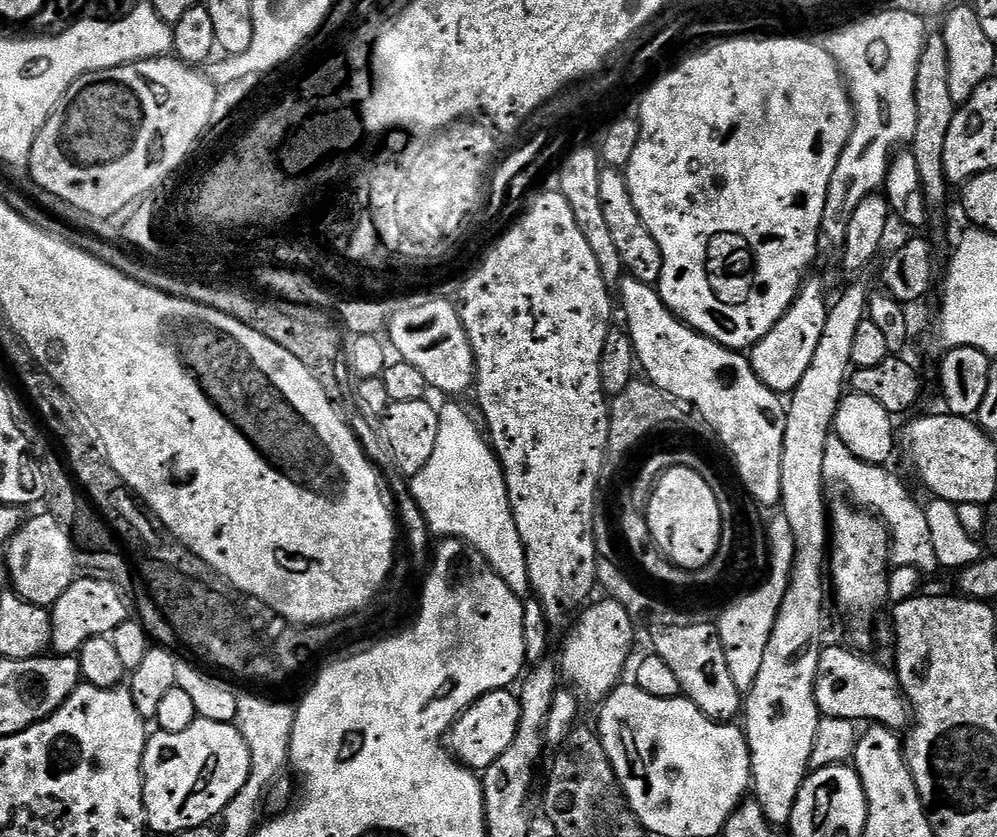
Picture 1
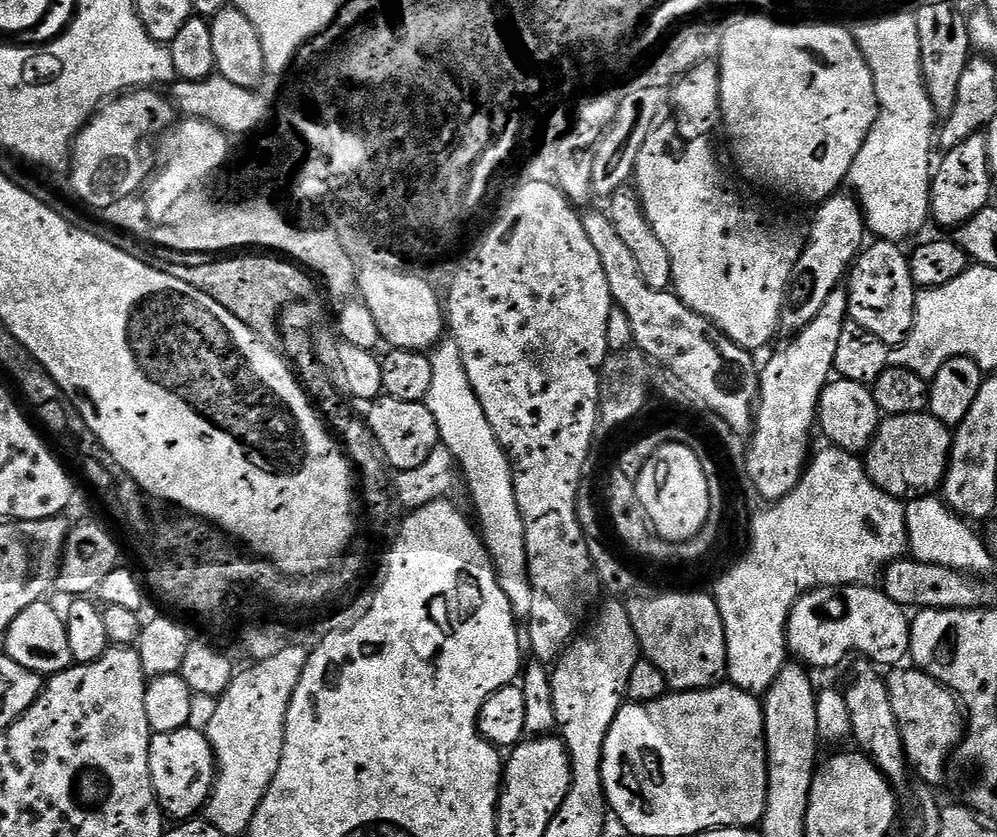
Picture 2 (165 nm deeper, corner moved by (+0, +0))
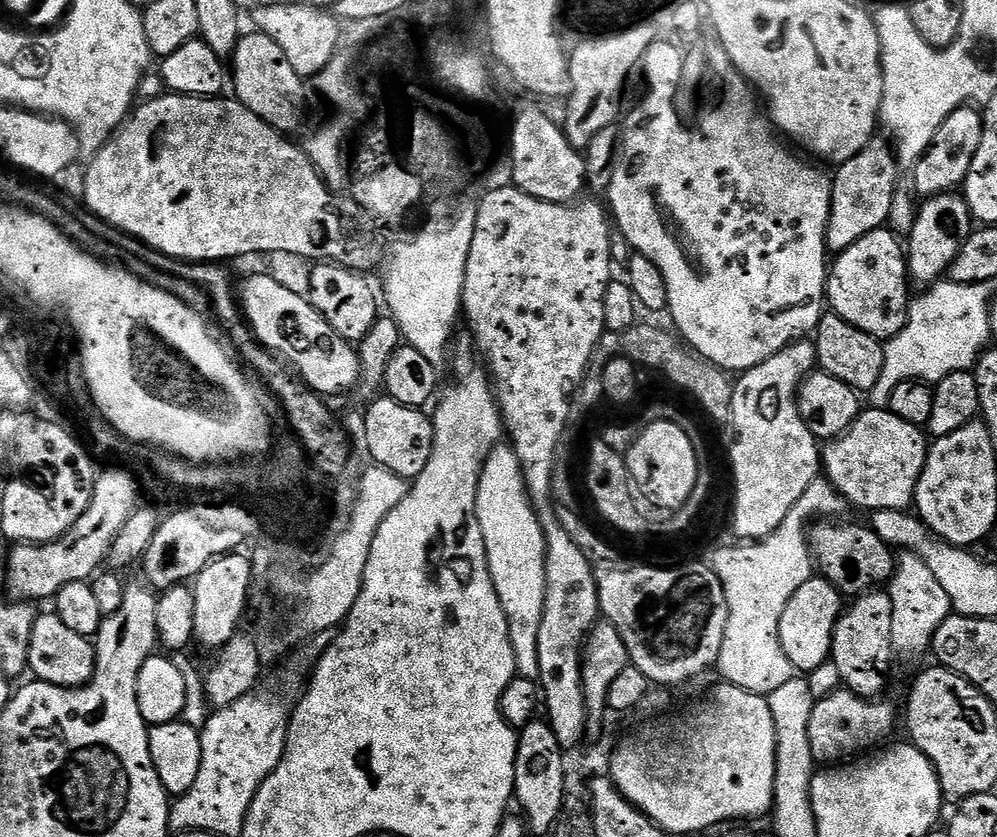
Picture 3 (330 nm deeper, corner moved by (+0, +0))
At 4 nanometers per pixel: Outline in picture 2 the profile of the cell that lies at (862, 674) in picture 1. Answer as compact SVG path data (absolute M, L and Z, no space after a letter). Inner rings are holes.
M915 666L893 667L886 676L890 706L898 718L898 730L904 739L911 771L933 786L944 780L944 767L949 767L950 757L960 745L966 731L966 716L961 701L945 684L939 684Z

